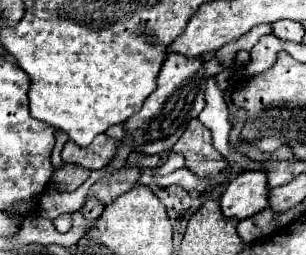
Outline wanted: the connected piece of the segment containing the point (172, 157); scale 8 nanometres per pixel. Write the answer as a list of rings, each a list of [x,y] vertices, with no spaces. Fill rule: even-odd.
[[[172,148],[167,151],[169,154],[166,163],[163,166],[158,166],[158,168],[154,168],[154,170],[152,170],[152,172],[154,172],[154,176],[164,176],[185,166],[185,160],[182,154],[174,152]]]

